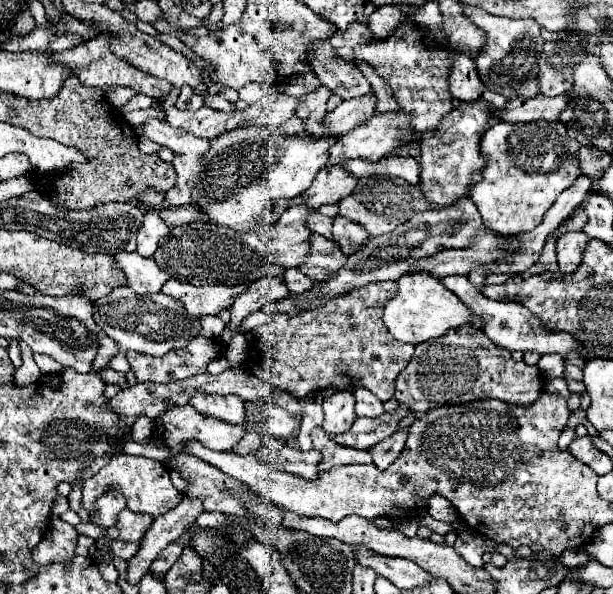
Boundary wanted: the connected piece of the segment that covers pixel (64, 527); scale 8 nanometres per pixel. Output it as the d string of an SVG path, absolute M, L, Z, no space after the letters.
M52 515L50 519L50 538L43 538L34 549L34 561L44 567L48 563L64 563L70 561L76 547L76 527L64 523L60 517Z

